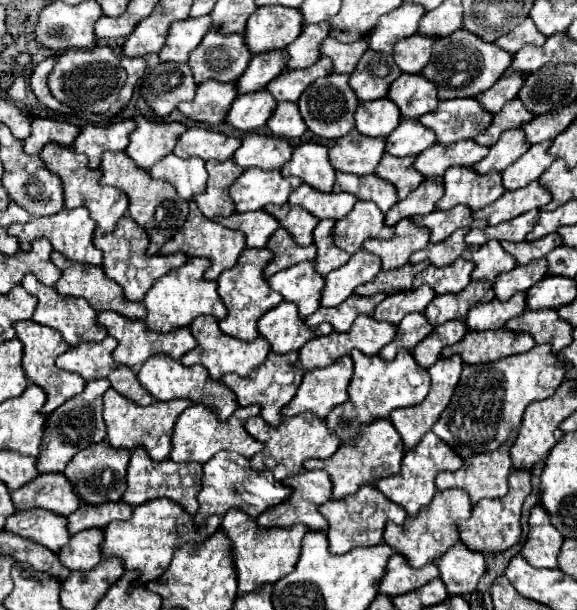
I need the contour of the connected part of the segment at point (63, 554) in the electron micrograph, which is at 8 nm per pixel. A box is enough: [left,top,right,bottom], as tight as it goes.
[58,528,104,570]

